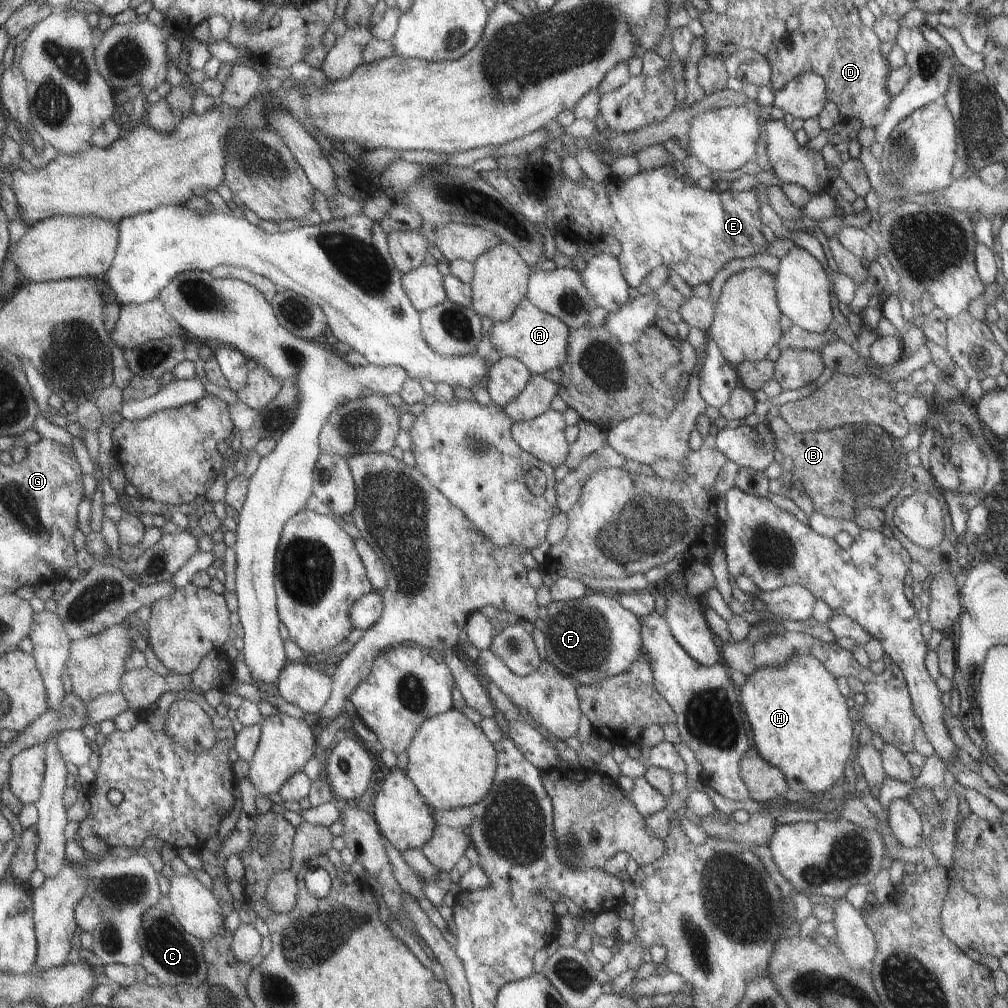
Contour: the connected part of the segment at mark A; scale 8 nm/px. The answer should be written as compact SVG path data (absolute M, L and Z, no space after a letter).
M527 298L519 302L508 321L493 322L488 332L488 338L501 358L514 358L536 375L553 370L566 362L566 352L569 350L567 336L570 336L567 324L543 312Z

